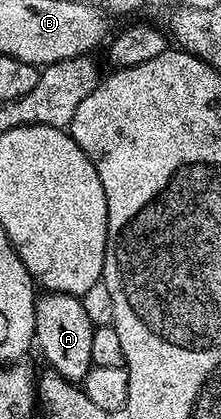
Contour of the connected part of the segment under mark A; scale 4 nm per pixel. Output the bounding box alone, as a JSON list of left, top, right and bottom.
[33,292,95,382]

